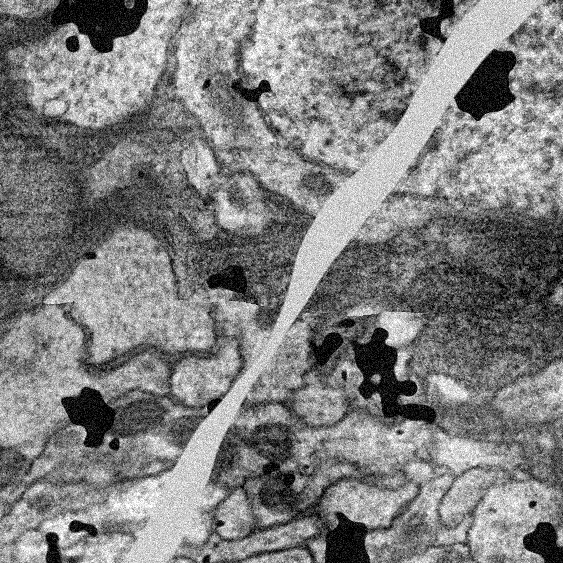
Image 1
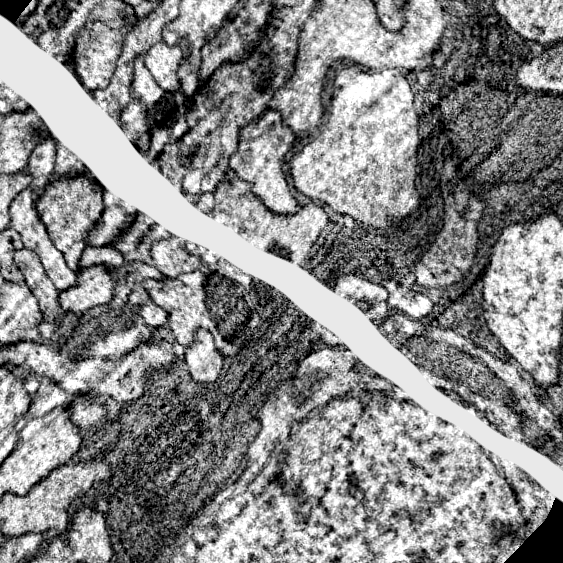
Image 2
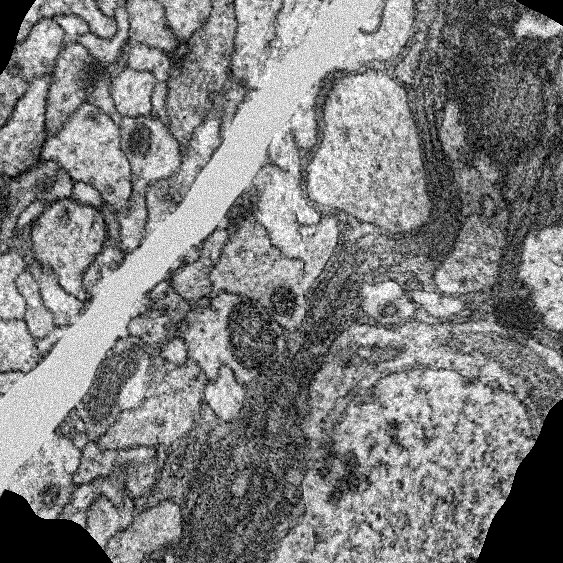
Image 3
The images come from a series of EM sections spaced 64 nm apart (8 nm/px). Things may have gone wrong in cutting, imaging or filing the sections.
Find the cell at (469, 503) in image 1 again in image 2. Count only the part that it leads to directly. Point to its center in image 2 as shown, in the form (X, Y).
(39, 285)

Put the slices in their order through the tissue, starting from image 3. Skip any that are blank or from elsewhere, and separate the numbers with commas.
3, 2, 1

